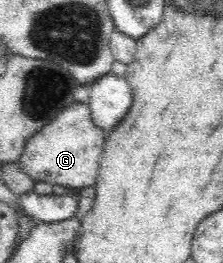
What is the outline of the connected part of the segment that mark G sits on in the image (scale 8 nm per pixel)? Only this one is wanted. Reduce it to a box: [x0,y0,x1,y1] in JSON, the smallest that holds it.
[18,101,106,191]

